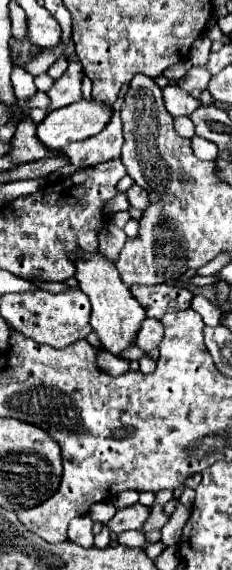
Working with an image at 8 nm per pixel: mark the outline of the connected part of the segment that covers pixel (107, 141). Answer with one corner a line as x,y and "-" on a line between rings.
129,84
122,86
116,104
114,104
114,114
112,114
112,120
108,122
108,126
84,140
84,142
74,142
70,146
64,148
66,156
70,158
72,164
76,166
94,166
94,164
100,164
108,158
114,158
114,156
120,156
120,150
122,150
122,145
124,142
123,132
122,132
122,122
120,119
120,111
124,101
124,95
129,89

